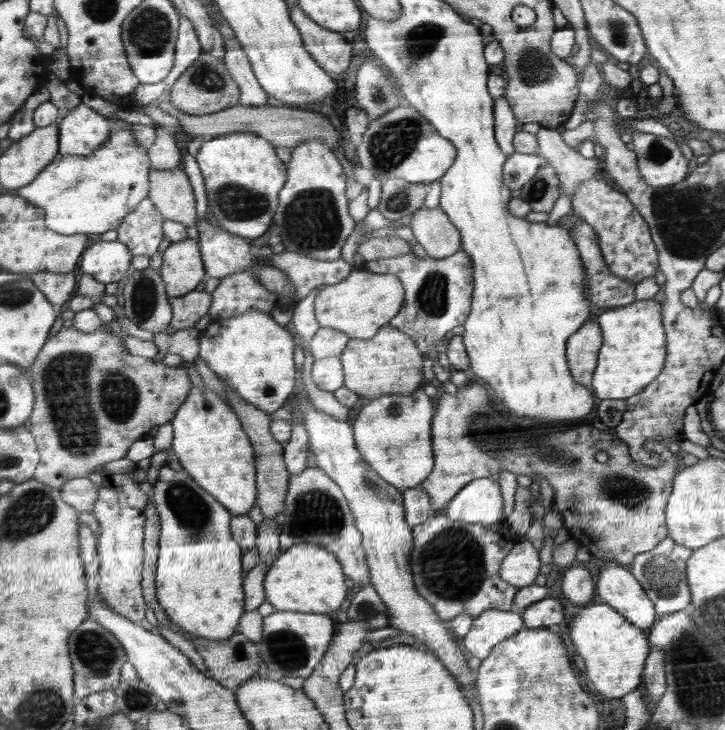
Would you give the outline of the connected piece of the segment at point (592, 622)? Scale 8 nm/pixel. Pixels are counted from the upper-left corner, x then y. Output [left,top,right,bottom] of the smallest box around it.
[569,601,650,699]

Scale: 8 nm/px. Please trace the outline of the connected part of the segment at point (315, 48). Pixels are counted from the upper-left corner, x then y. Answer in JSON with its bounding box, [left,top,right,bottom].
[288,2,352,76]

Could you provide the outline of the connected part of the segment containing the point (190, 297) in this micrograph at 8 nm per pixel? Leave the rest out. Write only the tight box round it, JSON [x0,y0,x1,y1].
[167,290,213,331]

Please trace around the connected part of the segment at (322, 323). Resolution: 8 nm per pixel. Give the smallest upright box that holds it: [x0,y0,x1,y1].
[315,267,406,340]

